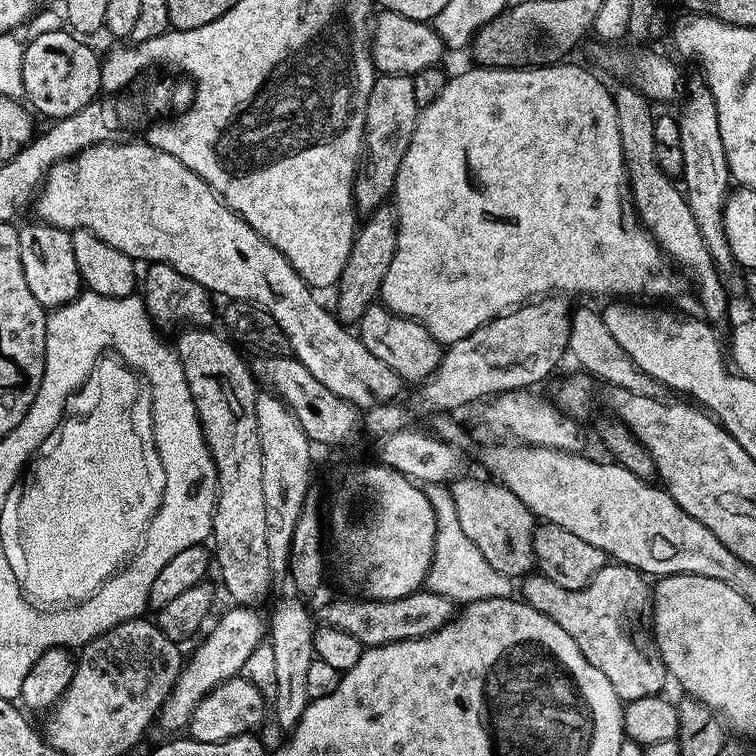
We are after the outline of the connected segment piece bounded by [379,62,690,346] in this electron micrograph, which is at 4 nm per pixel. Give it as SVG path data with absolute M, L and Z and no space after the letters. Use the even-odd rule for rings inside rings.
M561 62L559 64L546 64L543 66L521 66L518 68L486 68L483 66L472 66L469 72L464 72L461 76L456 76L440 93L437 94L436 100L432 100L427 105L423 105L422 111L416 118L416 129L410 138L410 146L406 146L406 154L402 158L402 166L398 166L398 174L396 175L396 186L394 189L394 207L396 210L396 233L398 234L398 242L394 250L394 262L390 262L390 270L386 270L386 278L380 287L379 299L385 308L392 313L393 316L405 316L411 320L416 320L422 326L426 326L426 330L430 330L430 334L434 334L436 341L441 346L449 346L459 339L466 338L468 334L472 334L479 327L486 326L497 316L501 316L511 309L519 305L525 305L533 298L543 297L545 294L571 294L570 292L597 292L600 296L608 296L606 298L636 298L640 291L644 291L648 296L661 296L662 299L680 300L684 295L689 295L690 284L687 279L675 267L673 268L566 268L568 260L572 258L582 258L580 250L582 250L582 238L584 240L604 240L608 230L602 226L612 226L610 222L616 220L618 216L618 204L616 202L626 202L626 169L624 166L624 155L622 154L622 146L620 145L620 135L618 134L618 122L616 121L616 107L614 106L614 92L610 87L607 88L598 77L592 72L587 72L580 64L568 64L569 62Z

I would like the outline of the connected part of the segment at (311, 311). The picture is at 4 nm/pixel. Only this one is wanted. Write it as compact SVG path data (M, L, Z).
M147 142L91 144L71 160L52 166L35 197L35 206L40 215L37 217L45 224L65 230L85 228L137 262L168 263L178 270L178 274L194 278L194 282L217 297L228 296L224 298L229 301L247 300L249 304L266 309L274 322L282 325L288 339L288 352L302 362L302 366L306 366L326 390L356 405L357 409L365 410L397 399L402 387L400 376L394 374L386 362L374 358L374 354L362 346L355 331L340 328L341 321L316 301L317 293L305 284L289 260L277 248L271 248L241 216L237 216L203 178L182 166L182 162L169 152L158 150Z

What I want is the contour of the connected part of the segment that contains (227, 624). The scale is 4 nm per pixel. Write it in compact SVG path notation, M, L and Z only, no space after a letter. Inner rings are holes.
M232 606L229 612L224 612L216 620L212 629L207 629L208 637L192 652L192 657L183 661L180 676L170 694L160 707L160 715L154 724L158 729L168 734L180 734L189 727L189 720L198 706L198 702L213 692L220 684L225 684L230 678L241 675L243 663L250 657L252 650L258 647L266 636L266 620L256 613L252 606Z

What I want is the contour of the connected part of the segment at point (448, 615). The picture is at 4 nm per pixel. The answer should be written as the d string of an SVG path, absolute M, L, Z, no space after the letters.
M427 590L412 592L397 600L332 600L320 612L319 623L329 628L346 630L358 642L369 648L377 648L383 644L393 644L399 640L417 640L453 623L454 604L442 594L434 594Z

